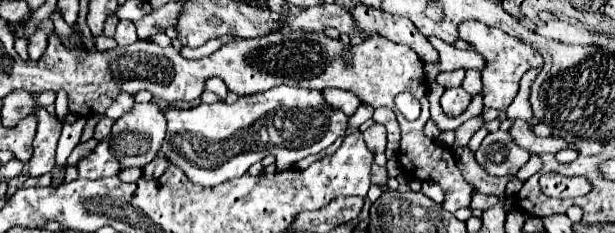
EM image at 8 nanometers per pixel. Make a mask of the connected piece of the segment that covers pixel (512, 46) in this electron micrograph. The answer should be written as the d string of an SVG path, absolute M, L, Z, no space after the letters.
M479 21L461 23L459 25L459 37L463 41L469 41L475 47L475 51L479 51L487 59L487 67L481 71L483 91L485 91L485 99L483 99L485 107L495 107L499 111L505 111L511 105L511 101L515 99L517 91L519 91L521 77L529 69L537 69L537 67L543 65L543 57L539 55L539 51L525 45L521 39L515 39L515 37L503 33L501 29L487 27Z

